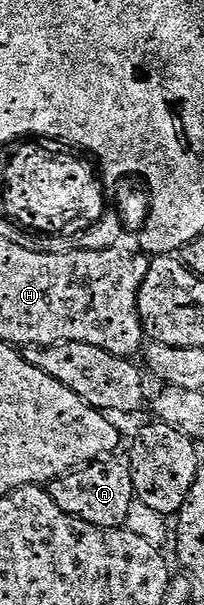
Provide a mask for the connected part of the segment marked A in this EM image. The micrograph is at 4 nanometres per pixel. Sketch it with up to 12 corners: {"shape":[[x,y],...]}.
{"shape":[[94,461],[48,484],[63,509],[96,527],[125,527],[133,468]]}

